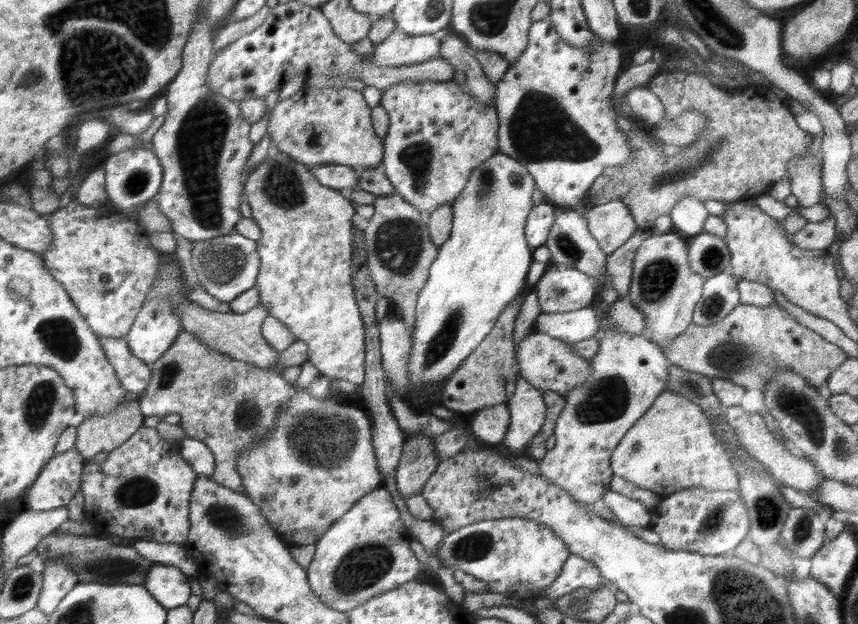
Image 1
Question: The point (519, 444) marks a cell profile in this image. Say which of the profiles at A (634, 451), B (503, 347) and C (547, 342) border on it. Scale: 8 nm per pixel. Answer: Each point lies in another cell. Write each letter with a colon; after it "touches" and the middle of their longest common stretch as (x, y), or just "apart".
A: apart
B: touches (514, 389)
C: touches (530, 383)

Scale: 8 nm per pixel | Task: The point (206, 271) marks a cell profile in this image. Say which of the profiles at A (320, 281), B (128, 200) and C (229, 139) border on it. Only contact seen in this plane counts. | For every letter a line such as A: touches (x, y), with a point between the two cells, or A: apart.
A: touches (261, 263)
B: apart
C: touches (213, 237)

